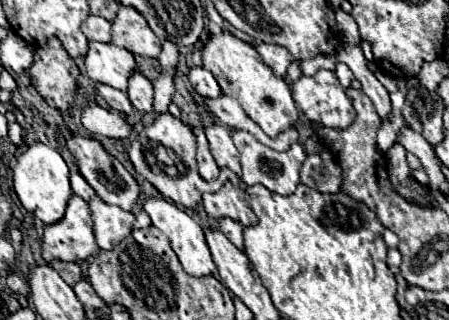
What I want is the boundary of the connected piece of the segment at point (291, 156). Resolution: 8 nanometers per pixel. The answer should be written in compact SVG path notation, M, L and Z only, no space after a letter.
M232 130L232 140L240 152L240 164L242 164L242 182L246 186L254 186L254 184L262 184L272 192L278 192L282 196L288 196L296 190L296 186L300 184L300 166L306 158L304 148L300 144L292 144L286 152L276 152L264 144L260 144L252 134L244 132L244 130Z

